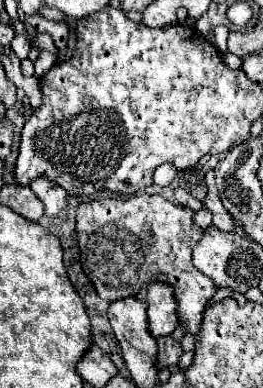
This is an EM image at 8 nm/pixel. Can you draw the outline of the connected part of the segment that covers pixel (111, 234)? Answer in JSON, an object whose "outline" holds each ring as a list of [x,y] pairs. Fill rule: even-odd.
{"outline":[[[162,195],[94,199],[78,205],[76,233],[82,271],[102,299],[112,303],[134,297],[150,281],[168,283],[174,287],[182,331],[198,339],[202,311],[214,297],[216,287],[192,265],[192,245],[202,237],[202,229],[192,221],[192,215],[192,209],[176,205]]]}

